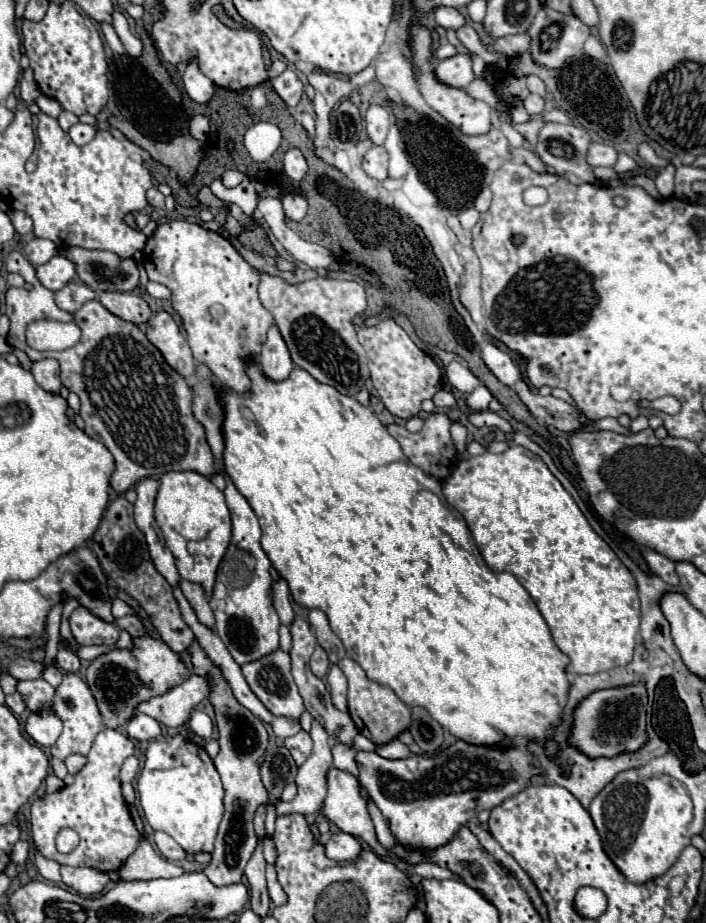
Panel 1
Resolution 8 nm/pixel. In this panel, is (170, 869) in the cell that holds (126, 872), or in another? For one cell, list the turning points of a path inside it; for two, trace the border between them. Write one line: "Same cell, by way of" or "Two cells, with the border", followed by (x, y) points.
Same cell, by way of (148, 874)

